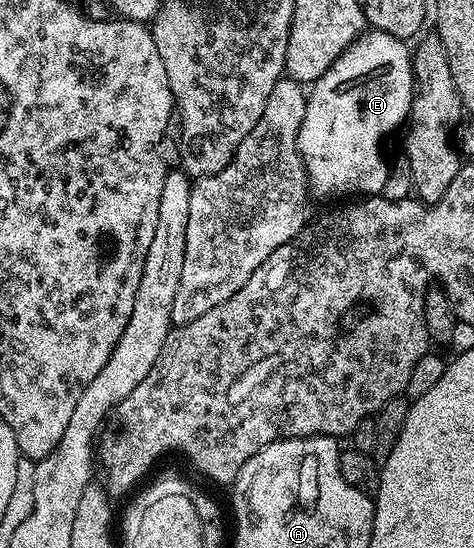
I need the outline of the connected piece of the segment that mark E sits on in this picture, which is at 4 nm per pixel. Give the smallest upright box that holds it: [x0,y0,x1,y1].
[296,29,414,199]

